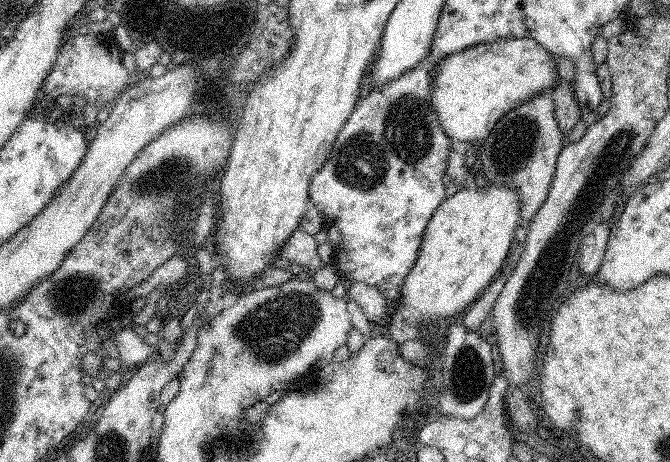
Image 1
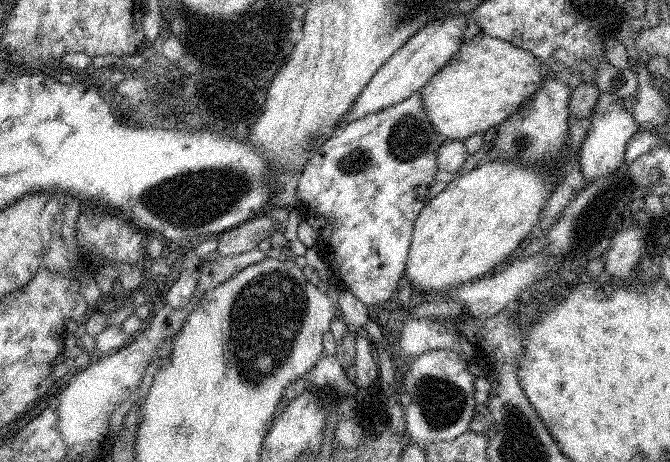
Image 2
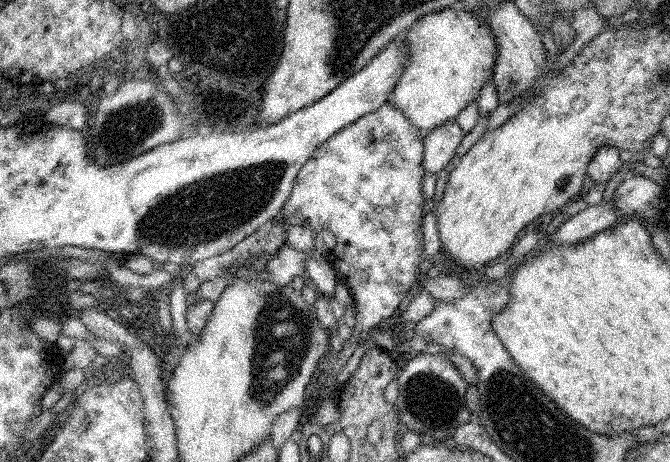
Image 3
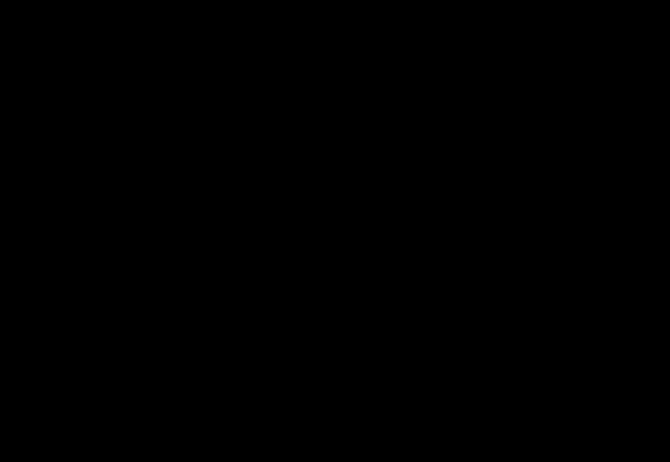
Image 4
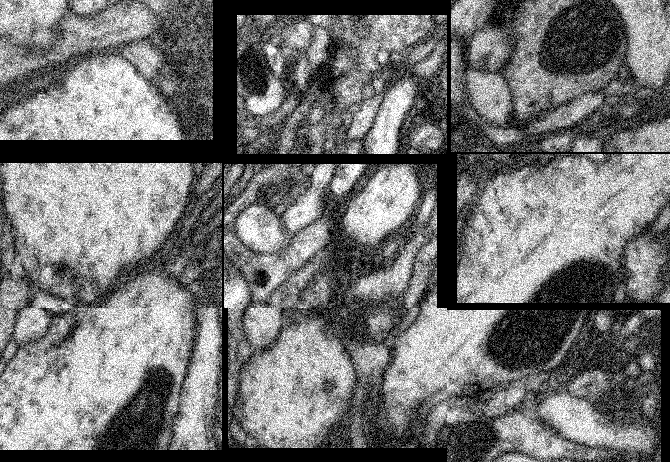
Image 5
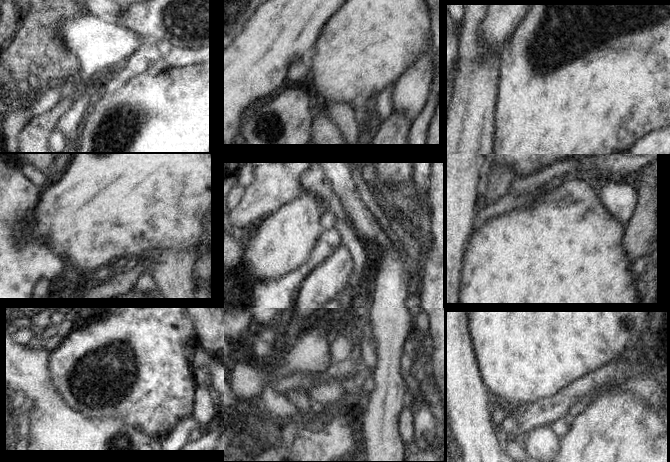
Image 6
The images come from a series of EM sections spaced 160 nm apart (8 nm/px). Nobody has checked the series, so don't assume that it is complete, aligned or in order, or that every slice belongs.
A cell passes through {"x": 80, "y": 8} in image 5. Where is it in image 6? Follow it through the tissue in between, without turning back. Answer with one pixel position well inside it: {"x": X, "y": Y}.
{"x": 544, "y": 444}

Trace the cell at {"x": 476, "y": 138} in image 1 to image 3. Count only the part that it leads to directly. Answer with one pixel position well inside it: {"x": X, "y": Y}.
{"x": 450, "y": 55}

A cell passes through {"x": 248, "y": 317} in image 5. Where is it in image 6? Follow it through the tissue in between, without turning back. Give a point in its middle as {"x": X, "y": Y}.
{"x": 411, "y": 91}

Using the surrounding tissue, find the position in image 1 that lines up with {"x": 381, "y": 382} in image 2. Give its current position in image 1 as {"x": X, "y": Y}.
{"x": 393, "y": 381}

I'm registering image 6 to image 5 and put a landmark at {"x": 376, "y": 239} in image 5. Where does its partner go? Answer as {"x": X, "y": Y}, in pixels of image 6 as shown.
{"x": 277, "y": 229}

